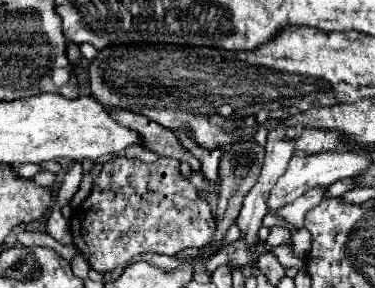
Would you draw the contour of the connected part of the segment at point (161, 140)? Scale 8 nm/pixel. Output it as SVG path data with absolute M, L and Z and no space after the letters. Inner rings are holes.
M107 108L107 112L125 128L137 132L141 136L141 140L145 140L143 148L155 152L157 156L171 156L181 162L187 160L193 170L199 170L199 160L195 160L195 156L181 146L181 142L169 128L163 128L157 122L153 122L141 114L125 112L123 108Z

